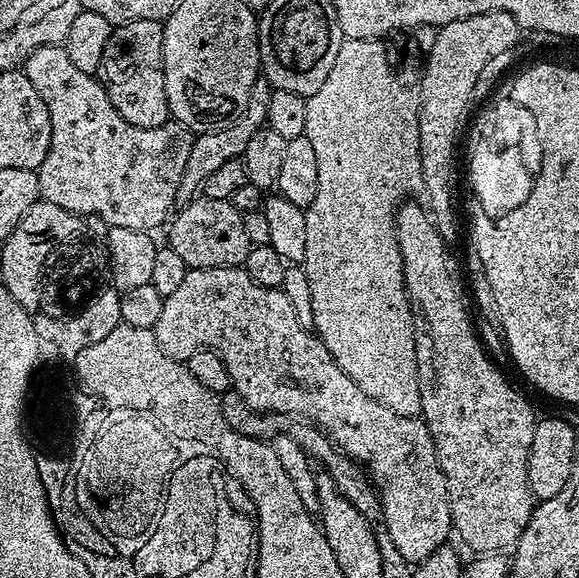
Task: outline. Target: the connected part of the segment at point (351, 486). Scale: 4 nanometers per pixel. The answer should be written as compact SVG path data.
M231 389L219 396L219 401L222 417L226 417L226 425L230 425L230 429L265 441L271 441L279 434L294 437L294 441L298 441L298 445L302 445L302 449L308 454L309 459L317 464L325 463L329 467L325 468L330 472L332 478L335 479L336 484L339 485L341 493L356 506L358 511L362 513L362 517L366 517L374 525L379 524L383 520L384 514L380 504L380 494L376 492L376 487L369 479L368 472L355 459L345 455L343 451L335 447L331 439L315 423L297 419L294 415L277 415L275 413L255 411L253 407L246 405L246 401L237 391Z

